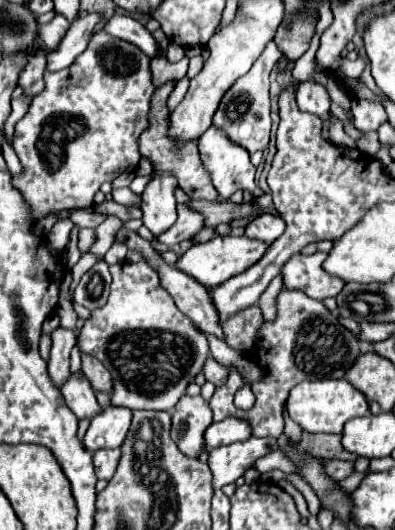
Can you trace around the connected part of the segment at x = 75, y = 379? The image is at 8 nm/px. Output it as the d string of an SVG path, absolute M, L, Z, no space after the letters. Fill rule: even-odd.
M81 370L77 374L69 374L61 392L65 396L67 406L73 410L73 414L77 418L93 418L95 414L99 414L99 410L103 410L97 404L95 392L93 392L91 384L87 382L87 378Z

